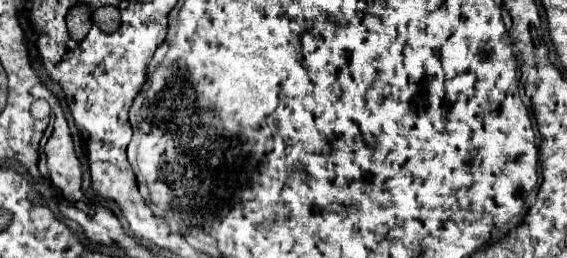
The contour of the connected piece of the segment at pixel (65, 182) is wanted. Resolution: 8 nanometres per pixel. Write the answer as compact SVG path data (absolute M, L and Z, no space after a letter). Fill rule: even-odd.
M57 113L55 117L55 135L51 135L51 139L47 141L45 153L47 153L49 177L63 191L63 197L67 201L87 201L81 189L83 175L81 175L81 163L73 149L71 129L61 113Z

